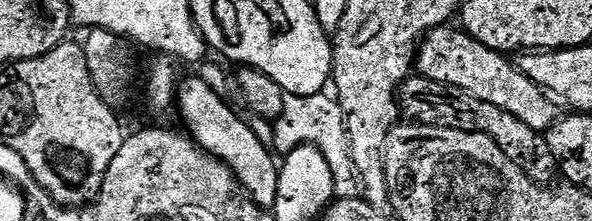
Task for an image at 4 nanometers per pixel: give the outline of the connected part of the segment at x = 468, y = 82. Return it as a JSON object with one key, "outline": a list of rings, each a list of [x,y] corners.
{"outline":[[[450,24],[440,26],[421,39],[416,50],[417,73],[430,81],[470,91],[472,96],[512,112],[512,115],[518,116],[537,132],[549,130],[559,117],[560,111],[546,91],[532,84],[532,80],[528,80],[528,76],[524,76],[524,72],[520,72],[511,59],[510,62],[506,59],[509,57],[505,53],[488,48],[464,30],[453,30],[452,27]]]}

